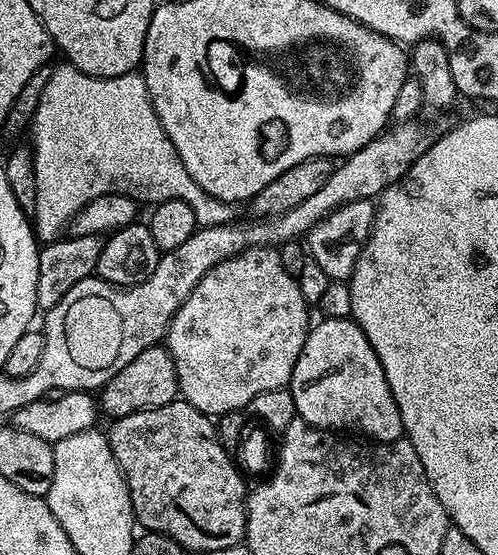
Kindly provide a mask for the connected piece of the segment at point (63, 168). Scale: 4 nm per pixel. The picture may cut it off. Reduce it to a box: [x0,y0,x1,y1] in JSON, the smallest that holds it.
[31,61,238,244]

